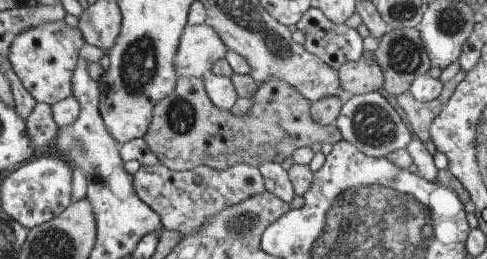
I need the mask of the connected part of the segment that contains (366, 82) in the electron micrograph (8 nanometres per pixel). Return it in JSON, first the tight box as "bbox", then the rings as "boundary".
{"bbox":[338,56,383,96],"boundary":[[[364,56],[356,61],[347,61],[338,71],[343,90],[354,96],[370,93],[383,87],[383,68]]]}

